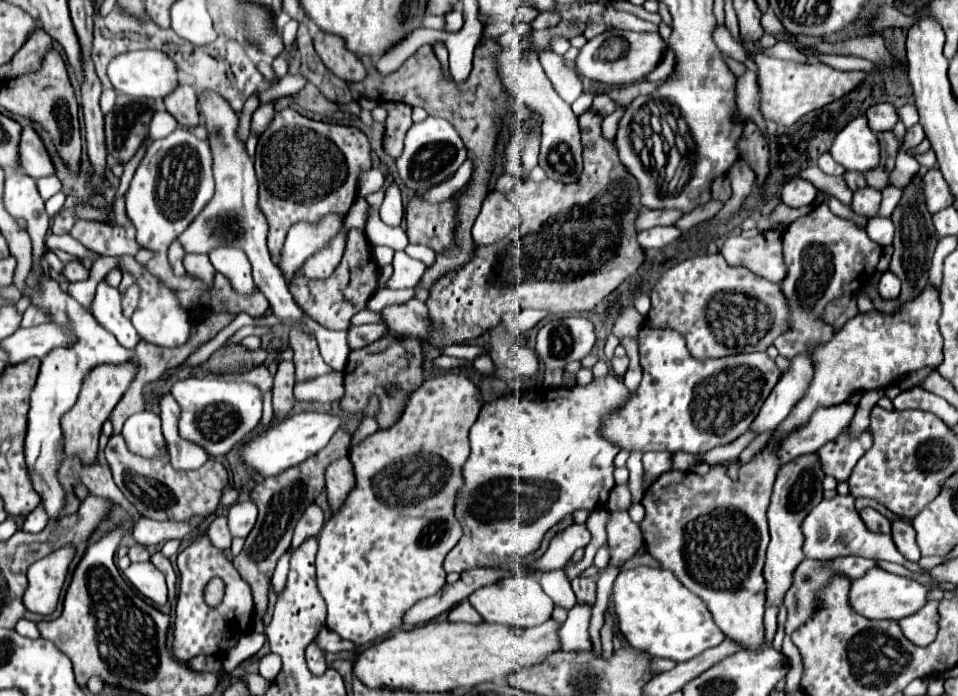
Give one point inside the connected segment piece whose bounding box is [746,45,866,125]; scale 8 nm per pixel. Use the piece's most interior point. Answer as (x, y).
(788, 89)

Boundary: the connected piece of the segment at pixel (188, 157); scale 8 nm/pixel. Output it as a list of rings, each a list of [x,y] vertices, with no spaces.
[[[176,129],[164,139],[156,139],[148,149],[144,159],[140,161],[134,179],[126,191],[126,215],[136,229],[136,241],[140,249],[148,249],[154,257],[144,265],[144,269],[154,275],[160,283],[164,283],[174,295],[178,303],[192,321],[202,317],[202,295],[208,291],[208,285],[194,275],[176,275],[166,249],[172,237],[178,237],[196,215],[208,205],[214,197],[214,175],[212,175],[212,151],[206,139],[198,139],[188,129]]]

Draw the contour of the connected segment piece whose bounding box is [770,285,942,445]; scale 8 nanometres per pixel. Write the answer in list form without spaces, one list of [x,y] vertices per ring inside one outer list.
[[[928,285],[914,301],[910,301],[910,305],[904,305],[894,315],[870,311],[852,317],[826,345],[822,345],[824,349],[818,349],[818,357],[814,357],[814,381],[810,383],[806,397],[802,397],[802,401],[798,401],[798,405],[792,409],[790,417],[786,417],[786,423],[778,425],[778,433],[772,437],[770,445],[786,437],[792,429],[804,425],[816,407],[844,403],[852,391],[884,389],[898,383],[906,373],[922,367],[938,367],[938,361],[942,361],[938,313],[938,291]]]

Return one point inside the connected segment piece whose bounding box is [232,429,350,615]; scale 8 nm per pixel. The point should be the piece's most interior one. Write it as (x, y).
(281, 500)

